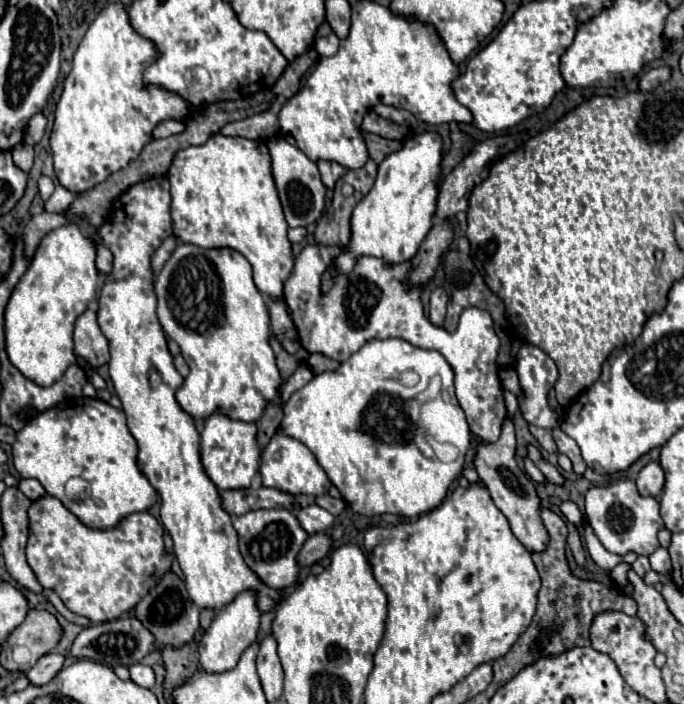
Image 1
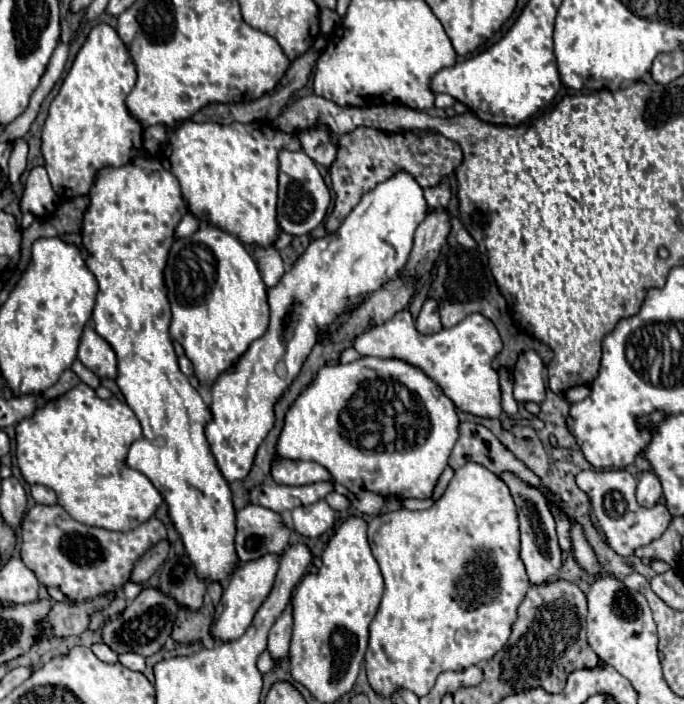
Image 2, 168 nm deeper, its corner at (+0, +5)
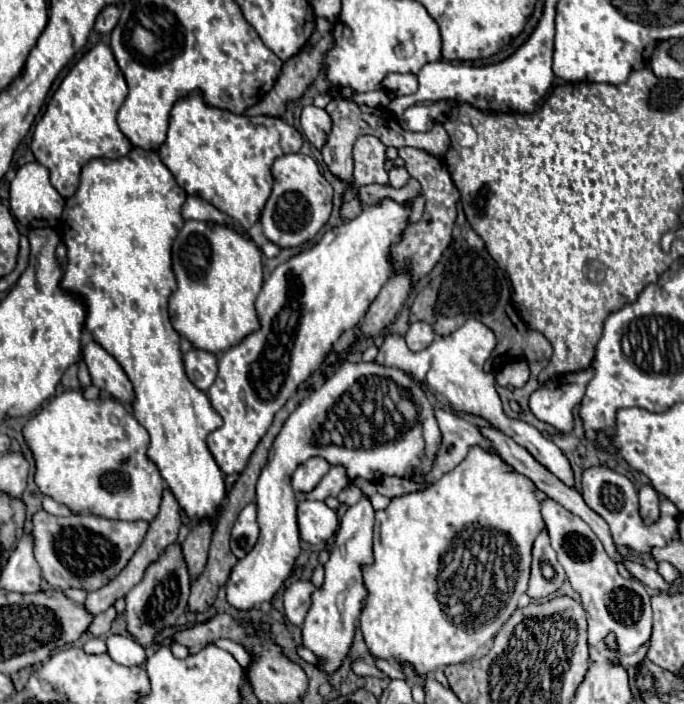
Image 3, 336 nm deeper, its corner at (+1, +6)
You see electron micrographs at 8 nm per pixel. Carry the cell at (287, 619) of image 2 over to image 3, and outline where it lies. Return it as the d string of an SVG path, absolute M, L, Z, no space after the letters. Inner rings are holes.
M296 581L284 591L284 617L292 625L302 625L310 607L310 593L314 585L310 581Z

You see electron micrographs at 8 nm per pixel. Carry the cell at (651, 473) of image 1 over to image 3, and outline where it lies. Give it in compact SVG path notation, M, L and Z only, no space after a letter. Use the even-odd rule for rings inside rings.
M652 485L640 487L640 515L646 523L654 523L658 519L658 515L660 515L658 505L660 505L660 499L658 499L658 493L654 491L654 487Z

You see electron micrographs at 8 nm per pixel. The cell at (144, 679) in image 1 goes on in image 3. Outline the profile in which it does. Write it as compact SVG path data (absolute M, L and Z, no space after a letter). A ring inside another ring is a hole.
M112 635L106 639L106 645L108 645L108 655L120 665L134 667L146 661L144 647L126 635Z

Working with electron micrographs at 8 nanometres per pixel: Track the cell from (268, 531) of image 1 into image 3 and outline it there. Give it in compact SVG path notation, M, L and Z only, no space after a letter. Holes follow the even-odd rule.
M248 503L240 515L238 521L234 523L232 529L232 541L230 541L230 549L232 553L242 559L244 555L248 555L248 551L252 551L252 547L258 541L258 521L256 521L256 505Z

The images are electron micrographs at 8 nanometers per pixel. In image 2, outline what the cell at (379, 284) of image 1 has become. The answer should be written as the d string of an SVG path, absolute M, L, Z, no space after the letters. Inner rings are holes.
M397 312L391 320L381 324L381 328L373 328L357 336L353 348L363 356L375 356L383 360L397 358L419 368L461 412L469 412L479 418L497 418L503 412L497 372L491 368L491 362L501 352L503 344L495 324L481 314L467 316L453 328L443 328L437 334L425 336L417 332L409 312Z

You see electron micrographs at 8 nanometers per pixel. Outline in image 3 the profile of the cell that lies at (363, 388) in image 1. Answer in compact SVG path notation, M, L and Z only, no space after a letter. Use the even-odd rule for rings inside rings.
M342 361L342 363L336 367L336 371L334 371L330 377L326 377L320 387L312 389L310 395L300 403L300 407L296 407L296 411L292 411L292 415L290 415L290 417L286 419L286 423L284 423L280 435L274 439L274 443L272 443L272 447L270 447L268 463L266 463L266 467L262 469L260 479L258 479L258 485L256 485L256 505L258 505L260 537L258 537L256 547L254 547L244 559L240 559L240 561L236 563L236 567L232 569L232 575L230 575L228 585L226 585L226 601L228 601L232 607L236 607L238 611L250 611L250 609L256 607L258 603L270 601L272 595L282 587L282 583L284 583L286 577L290 575L290 571L292 571L292 567L294 567L294 561L296 561L296 557L298 557L298 553L300 553L300 535L298 535L298 525L296 525L296 497L294 497L294 491L292 491L292 487L290 487L290 477L292 477L294 469L296 469L300 463L304 463L304 461L310 459L310 457L324 457L330 465L342 465L342 467L346 469L346 475L348 475L350 479L362 477L362 479L366 479L366 481L376 483L376 481L380 481L382 477L412 477L412 475L416 475L416 473L418 473L418 475L428 475L428 471L432 471L432 459L436 459L436 447L440 447L440 427L438 427L438 423L436 423L434 407L432 407L432 403L428 401L428 397L424 395L422 387L420 387L410 375L406 375L404 371L400 371L400 369L396 369L396 367L384 367L384 365L378 365L378 363L374 363L374 361L372 361L372 363Z

